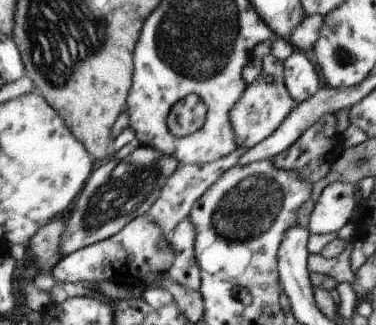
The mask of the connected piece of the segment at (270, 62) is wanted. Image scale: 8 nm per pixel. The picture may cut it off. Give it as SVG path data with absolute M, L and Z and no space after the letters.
M271 54L261 60L261 75L253 83L246 85L240 100L236 101L228 115L234 131L234 138L240 149L252 148L271 135L295 104L284 86L282 61Z

